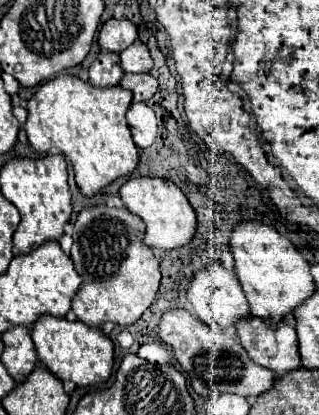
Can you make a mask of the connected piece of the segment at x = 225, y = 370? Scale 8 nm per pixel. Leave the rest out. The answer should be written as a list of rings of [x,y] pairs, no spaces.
[[[170,309],[162,315],[162,319],[158,321],[160,327],[160,339],[172,347],[172,355],[174,359],[180,363],[180,367],[184,371],[188,371],[192,387],[196,393],[200,395],[212,395],[212,393],[236,393],[242,397],[258,397],[262,391],[268,391],[274,383],[274,373],[258,363],[254,363],[248,353],[240,347],[238,339],[234,333],[226,331],[226,329],[218,329],[218,327],[210,327],[208,323],[202,323],[200,319],[192,317],[186,309]]]

